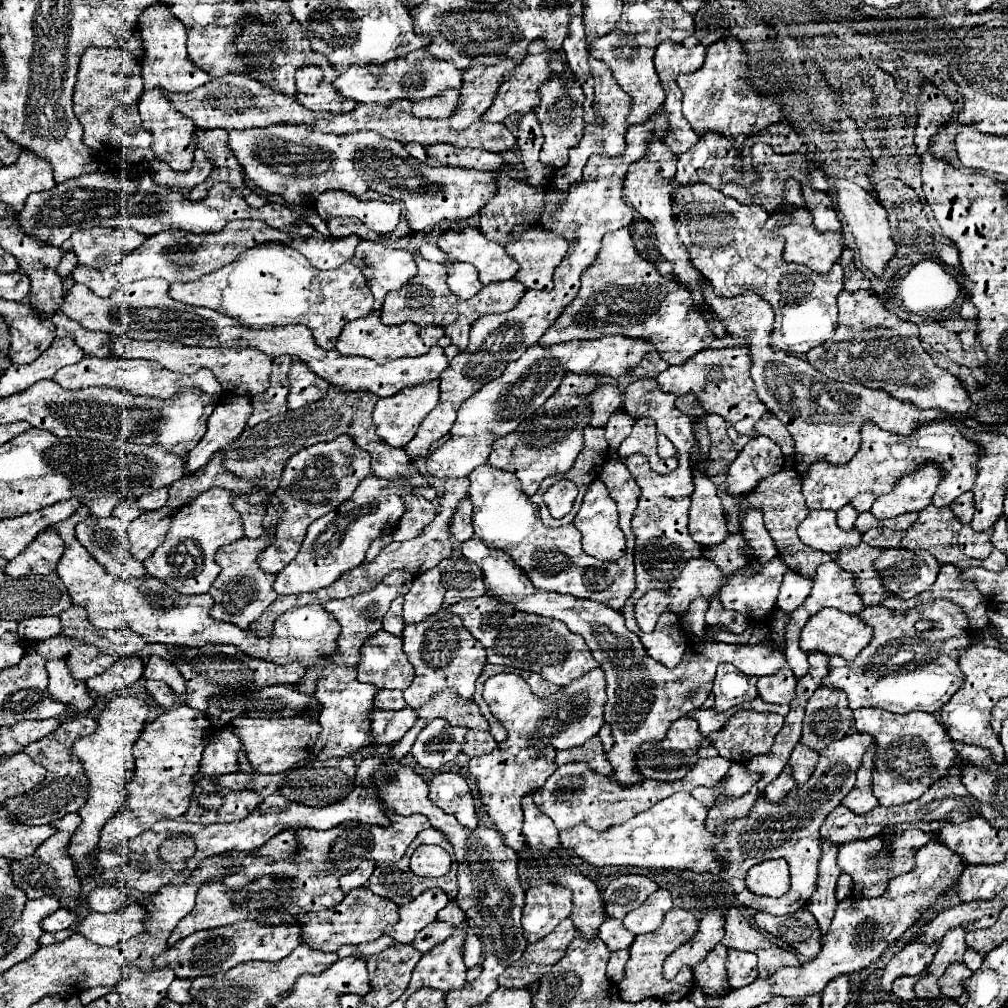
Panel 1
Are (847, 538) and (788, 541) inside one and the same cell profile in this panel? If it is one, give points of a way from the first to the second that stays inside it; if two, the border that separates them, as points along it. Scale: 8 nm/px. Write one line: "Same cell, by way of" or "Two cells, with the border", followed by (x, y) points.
Two cells, with the border (810, 510), (807, 517), (797, 527), (797, 535), (805, 545), (829, 553), (832, 560)

